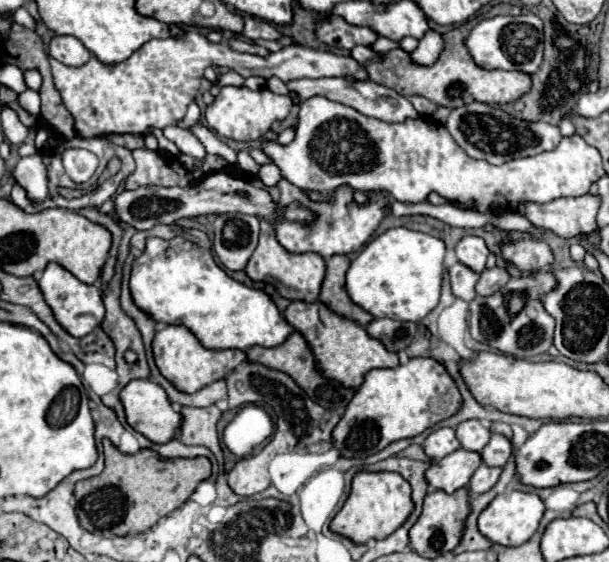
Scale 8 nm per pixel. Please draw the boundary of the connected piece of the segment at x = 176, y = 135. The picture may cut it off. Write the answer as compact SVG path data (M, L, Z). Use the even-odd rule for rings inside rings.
M168 126L168 128L164 128L164 136L168 140L172 140L180 148L180 152L184 152L184 154L188 154L192 158L201 160L207 154L204 146L198 142L198 138L192 132L188 132L188 130L180 128L180 126Z

